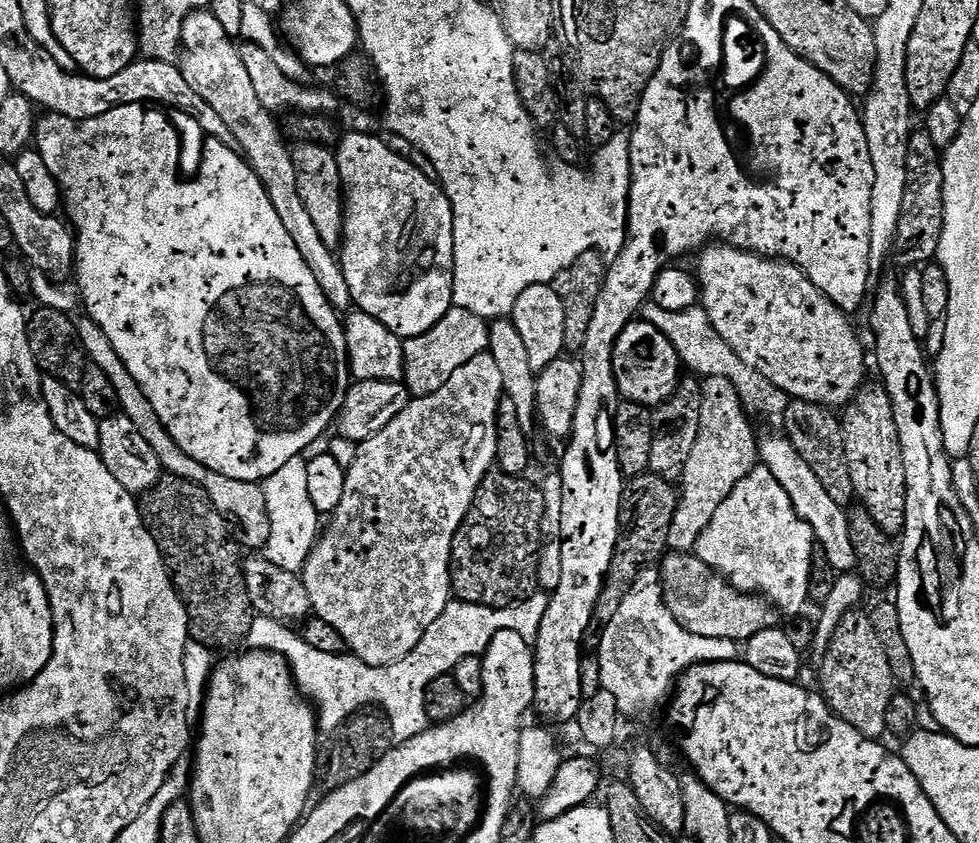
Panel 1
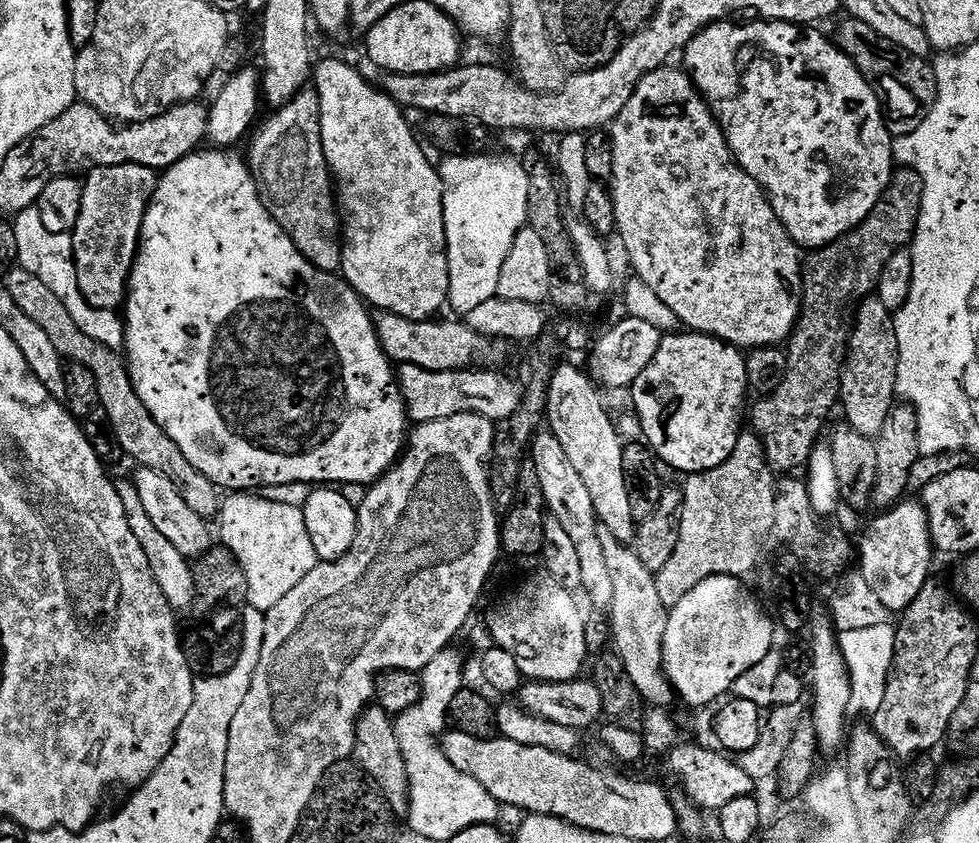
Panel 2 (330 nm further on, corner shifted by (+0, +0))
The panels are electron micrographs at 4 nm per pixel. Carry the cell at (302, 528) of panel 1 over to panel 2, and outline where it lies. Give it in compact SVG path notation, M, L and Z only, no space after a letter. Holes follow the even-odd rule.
M232 494L223 501L218 513L219 520L219 539L220 536L224 539L221 540L223 547L232 551L232 557L244 571L248 583L247 603L262 613L266 614L274 606L278 606L278 602L282 602L282 598L286 598L286 594L290 594L290 590L294 590L294 586L298 586L298 582L302 582L302 578L306 578L306 574L310 574L310 570L317 566L314 542L310 542L310 530L306 530L303 508L282 506L282 502L270 502L260 494Z

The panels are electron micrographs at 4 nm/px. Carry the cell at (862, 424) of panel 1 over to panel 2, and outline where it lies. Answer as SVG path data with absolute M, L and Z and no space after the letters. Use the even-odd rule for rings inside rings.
M869 298L860 301L858 307L854 312L854 323L850 328L850 335L848 337L848 355L844 357L844 370L840 374L840 399L839 403L844 404L844 416L843 419L850 426L854 426L854 430L858 430L858 434L863 436L877 437L883 428L883 423L886 422L886 418L890 416L894 405L897 403L898 395L896 393L896 375L898 374L898 334L896 333L896 321L894 319L893 309L882 306L882 302L879 298Z

